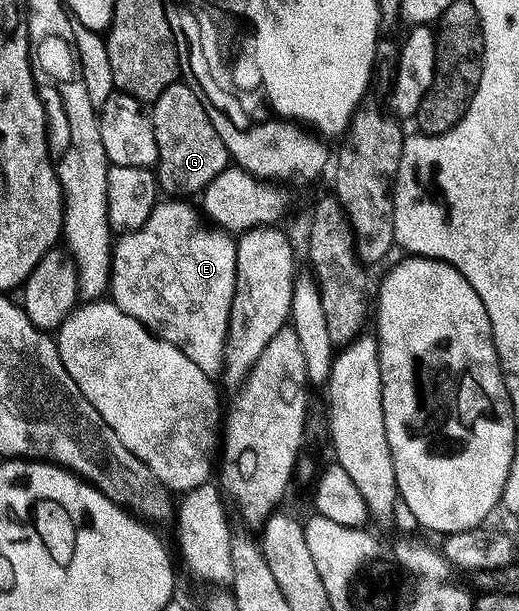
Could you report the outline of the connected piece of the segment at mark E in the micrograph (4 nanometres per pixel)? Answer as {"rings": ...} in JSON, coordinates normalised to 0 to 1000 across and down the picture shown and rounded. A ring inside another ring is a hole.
{"rings":[[[320,331],[328,332],[304,332],[272,375],[237,383],[220,398],[216,494],[239,506],[247,519],[270,525],[303,555],[347,571],[347,578],[355,578],[370,597],[385,597],[397,614],[420,617],[435,597],[435,553],[443,548],[443,514],[451,473],[459,466],[459,401],[437,380],[389,372],[391,354],[358,334],[364,331]]]}

